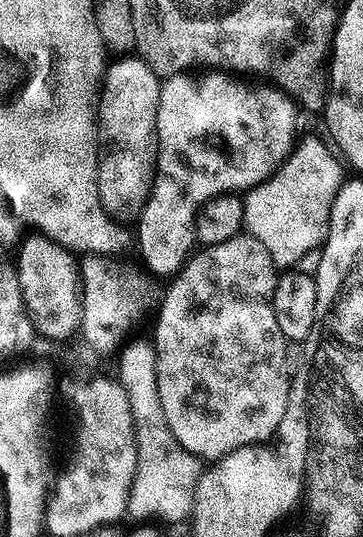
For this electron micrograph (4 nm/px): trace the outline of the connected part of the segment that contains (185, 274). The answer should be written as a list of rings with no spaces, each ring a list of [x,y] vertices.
[[[241,234],[221,244],[210,244],[193,251],[178,272],[171,277],[172,285],[164,292],[164,301],[160,304],[160,313],[156,316],[156,338],[154,345],[157,358],[157,392],[166,414],[170,430],[183,448],[190,450],[204,462],[221,460],[239,448],[251,444],[262,444],[271,441],[282,422],[282,414],[286,414],[288,390],[290,387],[290,371],[288,372],[289,341],[285,340],[282,330],[278,330],[278,318],[274,318],[274,290],[278,269],[266,246],[258,242],[258,238]]]

